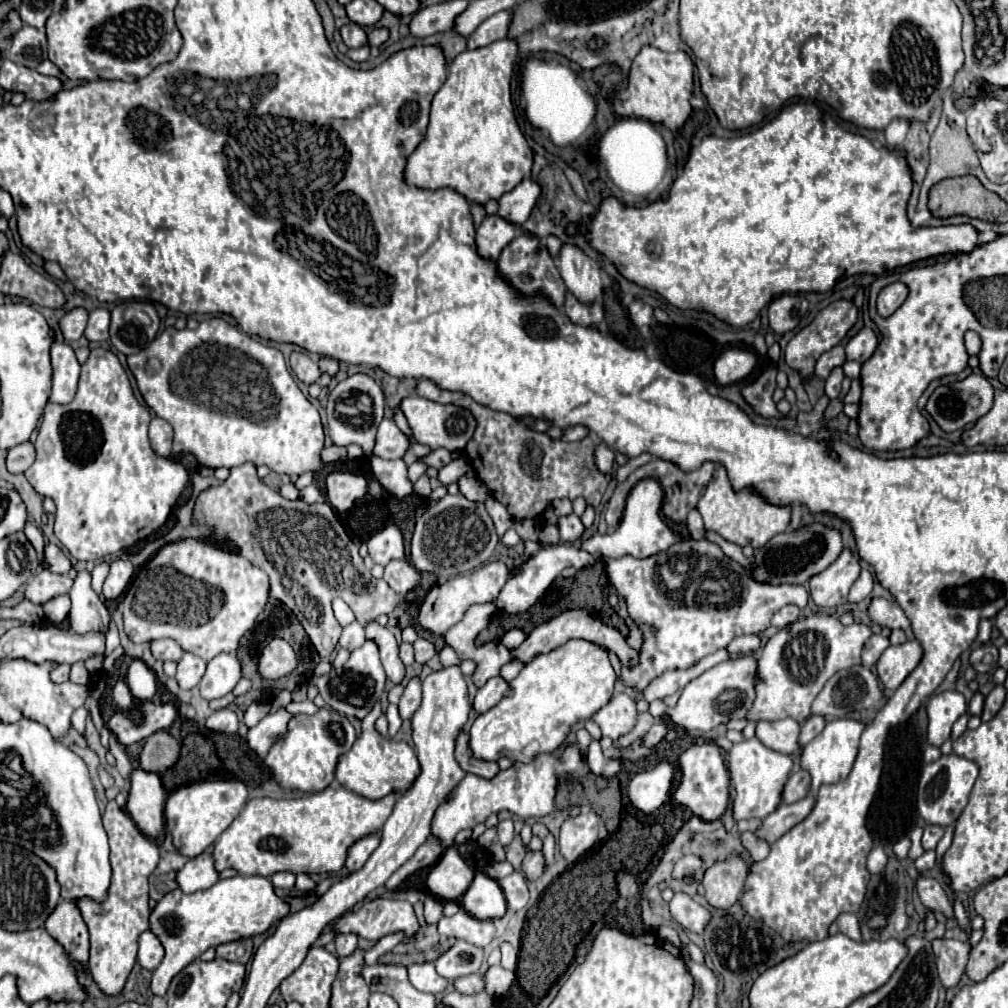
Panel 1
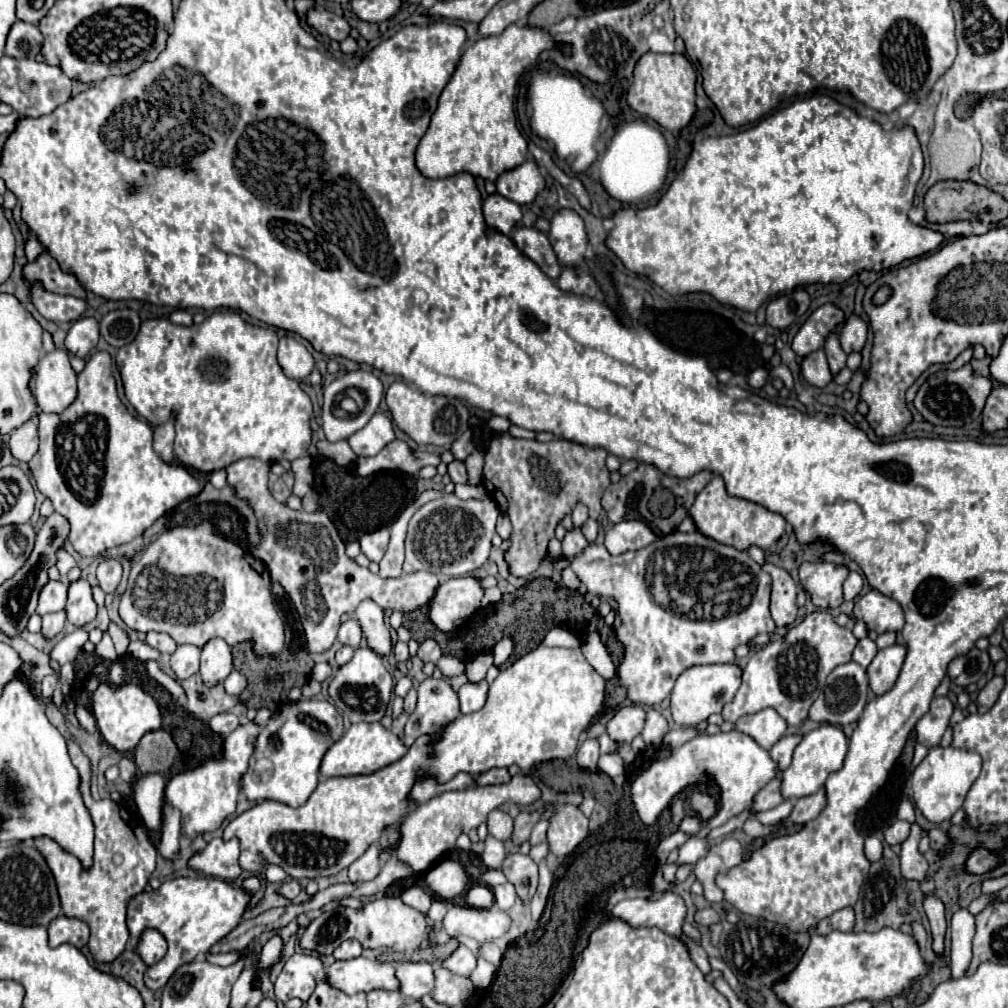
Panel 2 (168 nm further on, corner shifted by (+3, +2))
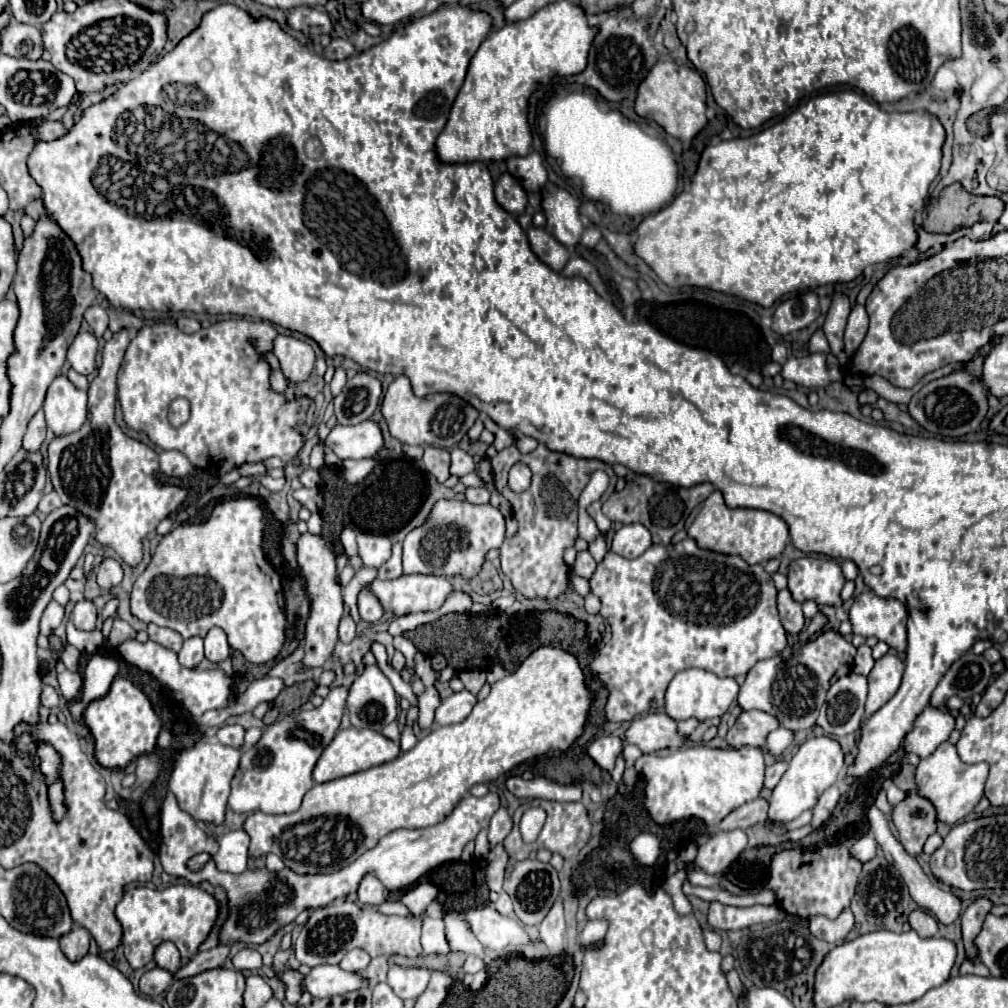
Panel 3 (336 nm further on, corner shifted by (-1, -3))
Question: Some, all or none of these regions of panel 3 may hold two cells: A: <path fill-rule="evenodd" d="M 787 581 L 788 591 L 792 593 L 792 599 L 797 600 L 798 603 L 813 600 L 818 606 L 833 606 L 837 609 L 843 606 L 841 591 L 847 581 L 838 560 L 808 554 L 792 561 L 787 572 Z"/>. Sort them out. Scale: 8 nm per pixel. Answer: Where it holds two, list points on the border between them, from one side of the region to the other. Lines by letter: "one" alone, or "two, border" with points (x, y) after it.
A: one

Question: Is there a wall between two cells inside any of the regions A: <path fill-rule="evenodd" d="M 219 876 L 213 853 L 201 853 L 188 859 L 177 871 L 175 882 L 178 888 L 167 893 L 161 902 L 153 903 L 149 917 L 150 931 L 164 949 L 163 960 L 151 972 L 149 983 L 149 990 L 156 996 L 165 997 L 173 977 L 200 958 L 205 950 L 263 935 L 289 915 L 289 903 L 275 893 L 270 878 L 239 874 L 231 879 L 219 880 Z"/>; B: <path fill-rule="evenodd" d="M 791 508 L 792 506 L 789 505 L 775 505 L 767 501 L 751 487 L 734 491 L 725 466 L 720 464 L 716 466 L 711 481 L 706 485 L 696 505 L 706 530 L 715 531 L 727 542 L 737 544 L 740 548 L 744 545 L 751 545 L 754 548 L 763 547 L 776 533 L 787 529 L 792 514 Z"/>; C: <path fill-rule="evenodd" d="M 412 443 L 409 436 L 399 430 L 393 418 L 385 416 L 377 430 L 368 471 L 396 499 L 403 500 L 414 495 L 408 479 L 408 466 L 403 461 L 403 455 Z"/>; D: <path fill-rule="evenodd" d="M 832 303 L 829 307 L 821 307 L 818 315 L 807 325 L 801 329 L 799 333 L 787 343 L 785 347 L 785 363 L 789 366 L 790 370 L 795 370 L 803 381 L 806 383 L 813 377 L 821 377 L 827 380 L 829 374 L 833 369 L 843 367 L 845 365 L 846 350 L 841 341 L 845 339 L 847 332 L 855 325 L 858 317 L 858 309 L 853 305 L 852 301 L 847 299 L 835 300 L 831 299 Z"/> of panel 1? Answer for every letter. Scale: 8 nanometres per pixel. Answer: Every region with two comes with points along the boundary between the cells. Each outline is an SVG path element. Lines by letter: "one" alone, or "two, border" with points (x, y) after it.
A: two, border (218, 880), (206, 888), (189, 893), (178, 888)
B: one
C: two, border (373, 454), (387, 459), (402, 458)
D: two, border (839, 344), (827, 350), (816, 361), (814, 373)

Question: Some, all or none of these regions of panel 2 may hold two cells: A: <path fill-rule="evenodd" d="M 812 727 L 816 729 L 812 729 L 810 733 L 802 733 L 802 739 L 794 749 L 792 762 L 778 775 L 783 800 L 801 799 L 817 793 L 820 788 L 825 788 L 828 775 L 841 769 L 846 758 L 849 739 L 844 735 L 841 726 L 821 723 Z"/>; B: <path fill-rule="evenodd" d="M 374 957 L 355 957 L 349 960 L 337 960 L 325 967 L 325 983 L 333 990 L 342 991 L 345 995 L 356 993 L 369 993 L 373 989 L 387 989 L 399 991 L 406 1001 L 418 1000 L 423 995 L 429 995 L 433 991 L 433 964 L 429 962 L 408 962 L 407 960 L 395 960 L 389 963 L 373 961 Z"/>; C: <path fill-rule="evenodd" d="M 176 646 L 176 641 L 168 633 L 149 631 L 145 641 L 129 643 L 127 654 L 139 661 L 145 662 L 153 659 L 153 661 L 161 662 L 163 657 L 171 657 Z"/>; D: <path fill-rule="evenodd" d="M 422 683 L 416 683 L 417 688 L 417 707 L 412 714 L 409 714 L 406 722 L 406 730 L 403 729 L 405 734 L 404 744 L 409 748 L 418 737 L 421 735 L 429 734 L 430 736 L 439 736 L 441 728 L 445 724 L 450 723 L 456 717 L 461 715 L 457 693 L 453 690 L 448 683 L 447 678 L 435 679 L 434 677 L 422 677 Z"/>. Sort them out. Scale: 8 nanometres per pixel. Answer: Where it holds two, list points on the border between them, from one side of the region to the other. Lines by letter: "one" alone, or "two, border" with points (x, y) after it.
A: one
B: two, border (392, 961), (395, 976), (399, 990)
C: two, border (144, 642), (149, 646), (153, 646), (164, 656)
D: one

